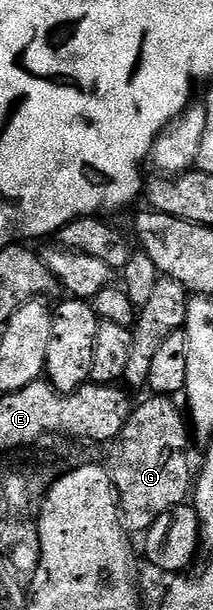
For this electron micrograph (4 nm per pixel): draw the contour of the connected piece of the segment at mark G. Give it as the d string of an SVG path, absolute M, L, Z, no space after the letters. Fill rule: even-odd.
M151 395L148 401L134 406L121 435L111 449L109 472L115 491L119 494L119 508L128 534L146 534L161 515L184 504L193 492L193 465L187 458L189 421L184 410L174 405L167 395Z

